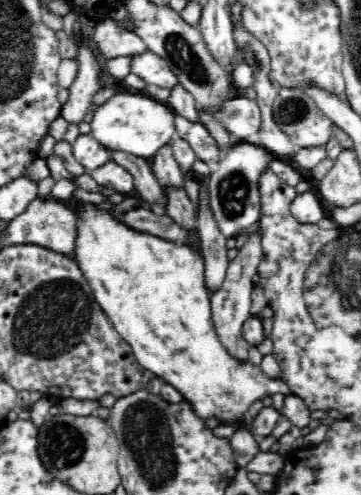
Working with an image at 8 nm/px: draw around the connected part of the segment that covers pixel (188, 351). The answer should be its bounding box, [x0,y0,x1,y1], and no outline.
[73,205,291,424]

